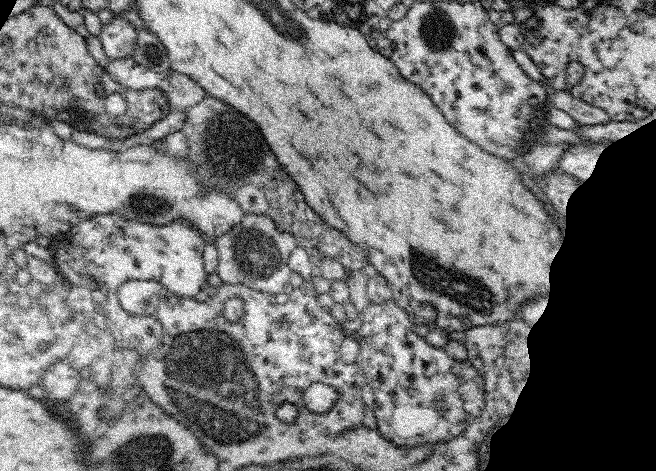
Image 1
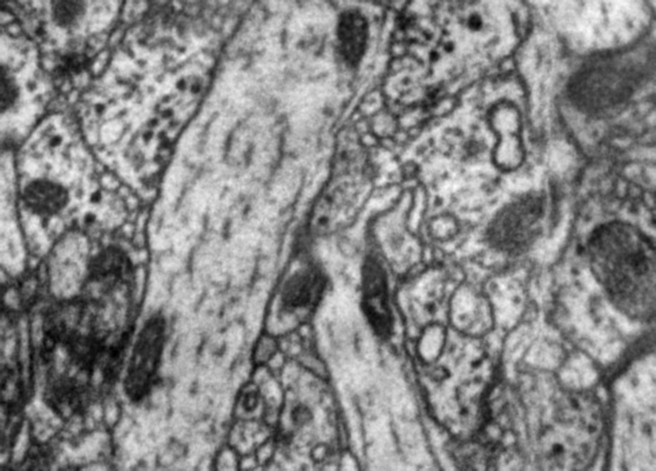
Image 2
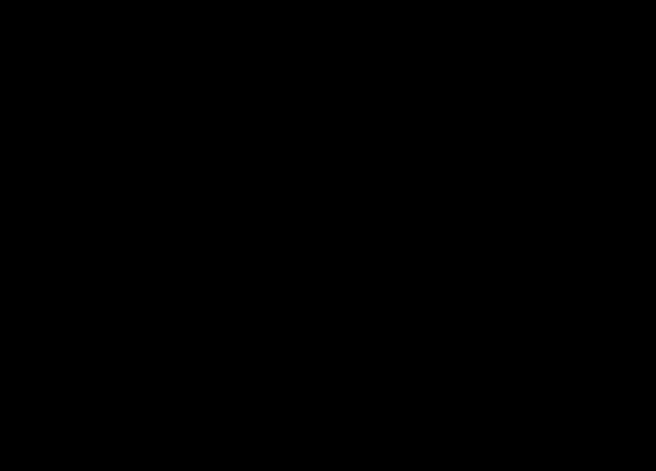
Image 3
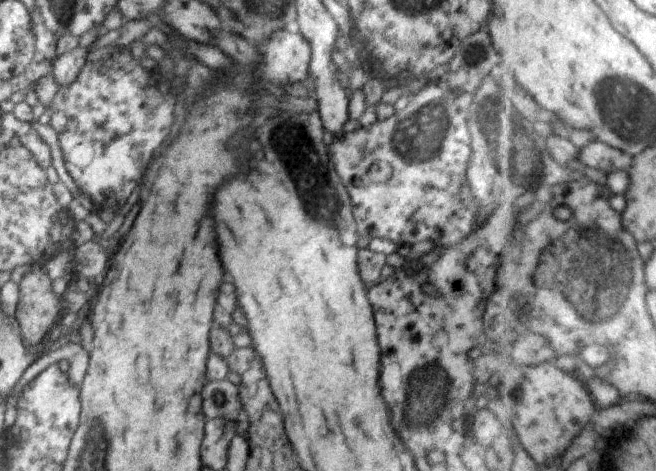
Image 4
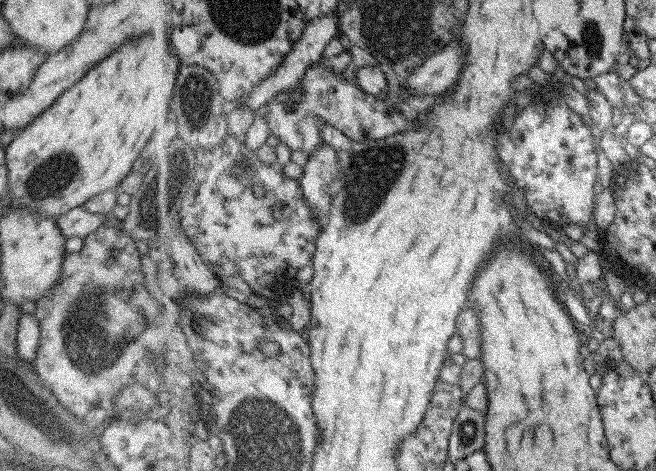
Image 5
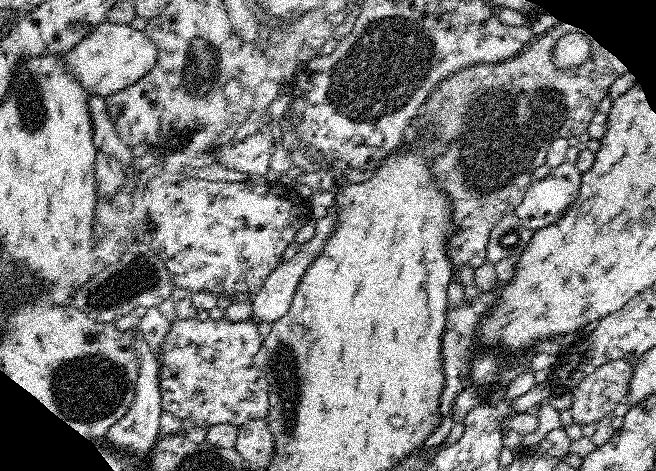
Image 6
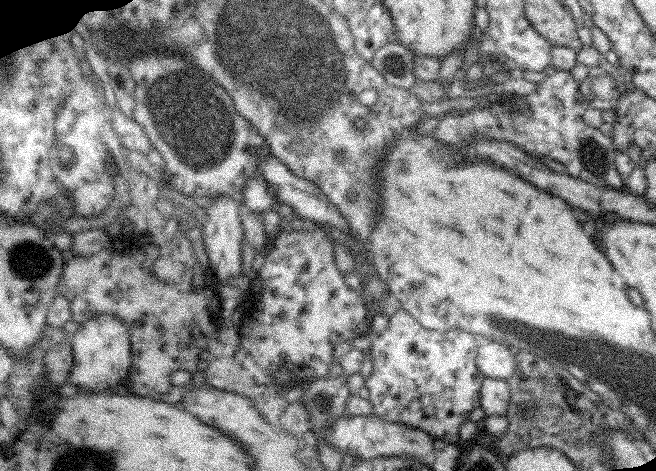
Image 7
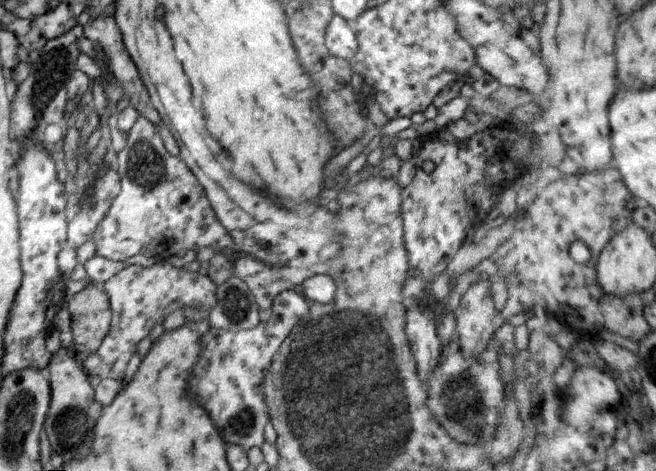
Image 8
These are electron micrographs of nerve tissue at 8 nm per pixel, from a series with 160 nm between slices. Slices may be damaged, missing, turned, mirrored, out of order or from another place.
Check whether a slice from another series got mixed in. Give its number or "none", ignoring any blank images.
none

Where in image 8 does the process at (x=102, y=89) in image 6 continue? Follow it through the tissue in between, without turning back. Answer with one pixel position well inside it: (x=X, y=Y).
(x=630, y=263)

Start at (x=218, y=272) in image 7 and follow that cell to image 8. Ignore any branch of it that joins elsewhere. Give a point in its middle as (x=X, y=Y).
(x=476, y=318)

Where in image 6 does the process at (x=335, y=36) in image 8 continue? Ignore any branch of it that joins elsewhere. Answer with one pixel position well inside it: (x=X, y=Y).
(x=256, y=445)

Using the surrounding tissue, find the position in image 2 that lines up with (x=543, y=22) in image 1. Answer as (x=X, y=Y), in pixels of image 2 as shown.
(x=62, y=48)

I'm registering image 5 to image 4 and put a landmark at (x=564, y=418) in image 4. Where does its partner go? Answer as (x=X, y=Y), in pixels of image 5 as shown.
(x=119, y=470)

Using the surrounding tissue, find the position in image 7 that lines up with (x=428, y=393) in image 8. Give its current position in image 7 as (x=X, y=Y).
(x=220, y=107)

